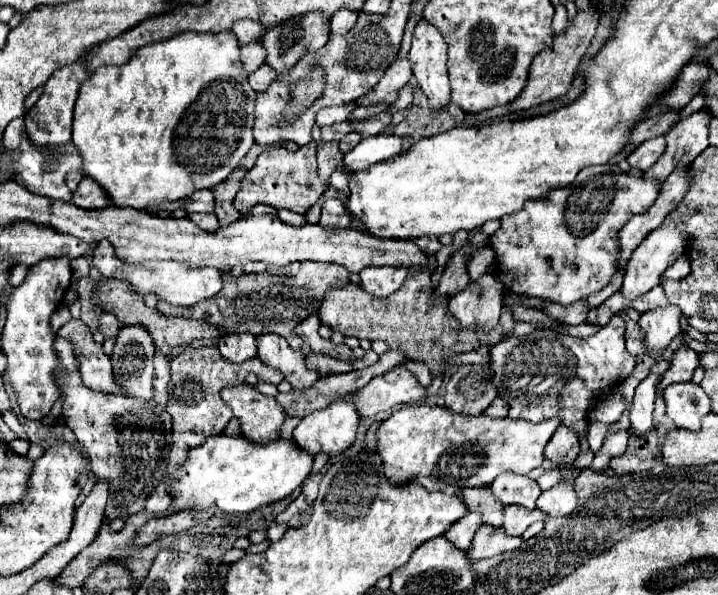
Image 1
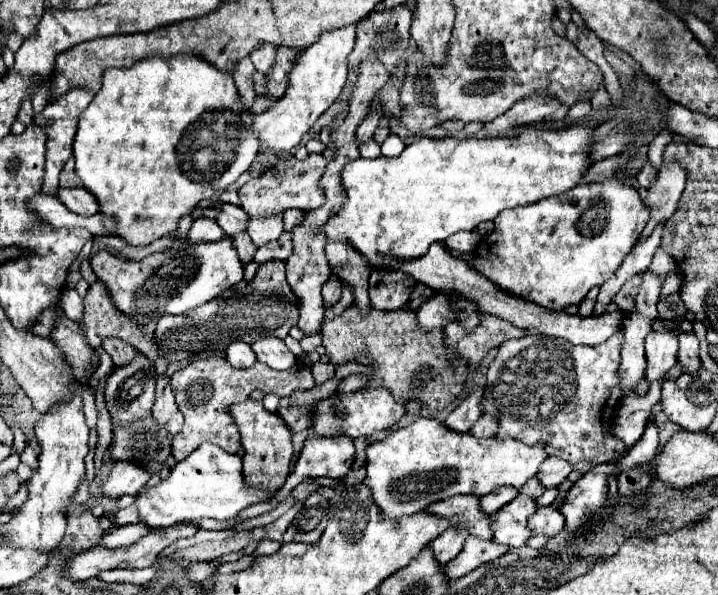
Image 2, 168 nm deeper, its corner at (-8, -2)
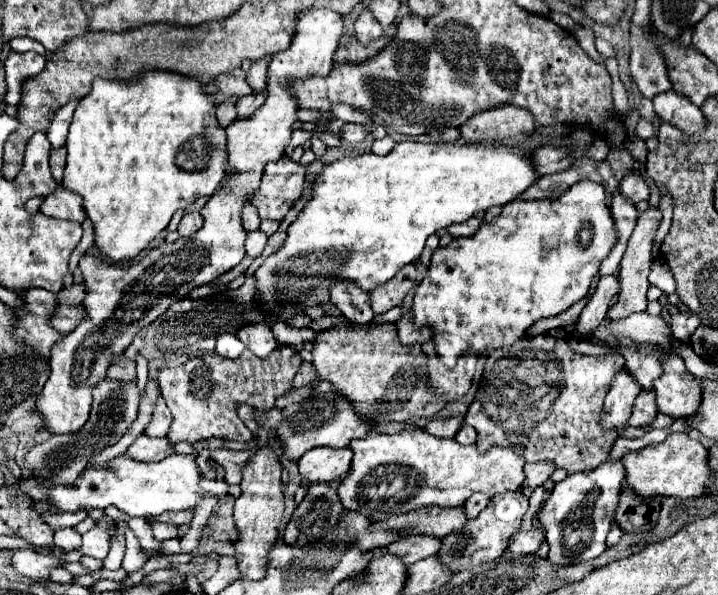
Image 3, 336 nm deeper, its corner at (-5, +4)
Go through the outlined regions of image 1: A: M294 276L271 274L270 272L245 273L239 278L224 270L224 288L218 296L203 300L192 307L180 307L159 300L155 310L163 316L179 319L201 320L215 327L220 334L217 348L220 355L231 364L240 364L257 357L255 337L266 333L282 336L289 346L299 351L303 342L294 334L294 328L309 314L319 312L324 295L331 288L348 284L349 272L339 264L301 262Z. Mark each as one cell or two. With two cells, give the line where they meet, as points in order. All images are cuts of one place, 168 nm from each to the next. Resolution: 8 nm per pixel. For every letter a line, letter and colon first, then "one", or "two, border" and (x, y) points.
A: two, border (220, 335), (248, 332), (255, 336)

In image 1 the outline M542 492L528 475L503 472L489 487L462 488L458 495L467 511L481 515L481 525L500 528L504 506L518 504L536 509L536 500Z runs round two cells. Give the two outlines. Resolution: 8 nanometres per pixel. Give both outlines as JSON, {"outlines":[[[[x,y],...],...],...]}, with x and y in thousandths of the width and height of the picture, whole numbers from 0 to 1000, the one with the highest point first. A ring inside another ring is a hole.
{"outlines":[[[[709,793],[694,798],[687,813],[681,815],[681,825],[685,825],[687,839],[695,847],[721,847],[737,855],[747,855],[747,840],[756,827],[749,812],[735,798]]],[[[681,818],[643,820],[638,832],[650,859],[670,866],[670,882],[685,887],[699,884],[702,849],[687,839]]]]}

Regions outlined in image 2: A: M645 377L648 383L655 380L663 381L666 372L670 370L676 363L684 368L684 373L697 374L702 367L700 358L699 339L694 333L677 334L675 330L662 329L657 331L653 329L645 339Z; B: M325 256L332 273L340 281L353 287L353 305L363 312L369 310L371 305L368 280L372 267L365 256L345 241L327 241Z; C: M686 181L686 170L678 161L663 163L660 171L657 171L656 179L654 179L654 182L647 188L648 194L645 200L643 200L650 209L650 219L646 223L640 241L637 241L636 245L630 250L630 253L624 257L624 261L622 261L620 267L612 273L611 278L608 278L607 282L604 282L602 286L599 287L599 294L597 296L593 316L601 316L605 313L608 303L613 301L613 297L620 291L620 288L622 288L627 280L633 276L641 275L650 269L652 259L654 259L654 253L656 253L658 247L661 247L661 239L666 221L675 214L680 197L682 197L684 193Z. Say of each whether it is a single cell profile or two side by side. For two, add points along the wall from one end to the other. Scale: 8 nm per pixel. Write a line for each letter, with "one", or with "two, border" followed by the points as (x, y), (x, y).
A: two, border (678, 335), (678, 349), (677, 362)
B: one
C: two, border (665, 221), (662, 220), (648, 235), (641, 239)

